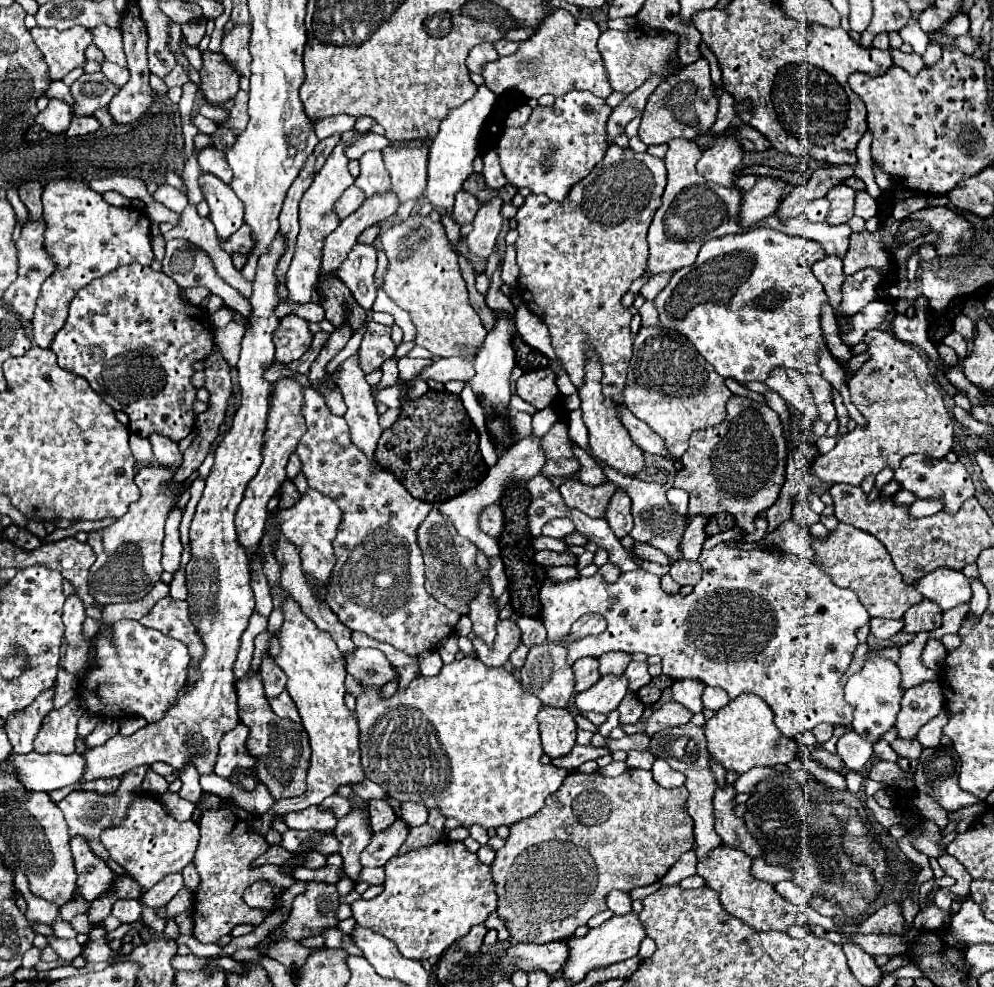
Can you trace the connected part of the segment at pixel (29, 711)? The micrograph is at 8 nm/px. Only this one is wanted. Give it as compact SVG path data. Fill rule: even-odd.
M53 688L41 692L33 700L33 704L29 704L27 708L15 712L5 720L5 732L13 744L13 752L25 754L33 750L33 738L37 736L45 714L53 710L51 698L53 698Z

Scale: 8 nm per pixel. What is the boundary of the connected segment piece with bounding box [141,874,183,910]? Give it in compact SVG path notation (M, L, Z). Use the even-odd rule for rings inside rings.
M169 874L157 886L147 890L145 896L141 896L141 902L153 910L161 910L181 888L183 888L183 876L181 874Z

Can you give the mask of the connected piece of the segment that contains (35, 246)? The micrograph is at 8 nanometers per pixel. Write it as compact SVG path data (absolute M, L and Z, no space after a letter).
M29 220L23 226L21 238L17 240L17 254L19 254L19 270L17 270L17 280L5 290L3 294L3 302L25 322L33 320L33 310L35 310L35 302L41 290L41 284L45 282L47 276L53 274L55 264L53 260L49 260L49 254L43 250L43 230L45 230L45 222L43 220Z

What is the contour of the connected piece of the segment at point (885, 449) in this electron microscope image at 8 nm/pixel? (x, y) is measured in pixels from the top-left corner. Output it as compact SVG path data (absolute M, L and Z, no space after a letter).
M873 330L865 334L869 360L849 378L849 396L855 408L865 416L867 424L855 426L855 430L847 432L831 452L819 456L813 464L813 472L827 484L851 484L859 486L867 476L877 476L877 472L891 468L897 470L897 464L909 454L925 454L931 458L945 458L945 454L953 446L953 420L943 404L943 396L935 376L929 372L927 362L919 356L919 352L907 344L897 340L893 334L883 330Z

